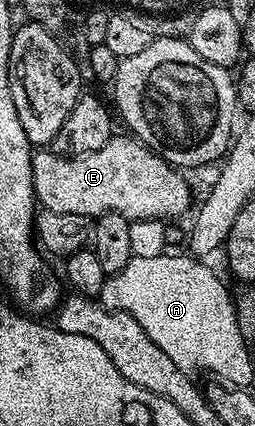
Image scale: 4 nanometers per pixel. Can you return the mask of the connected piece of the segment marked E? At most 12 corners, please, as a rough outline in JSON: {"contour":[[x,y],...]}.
{"contour":[[138,137],[32,156],[35,200],[94,219],[179,219],[191,189]]}

